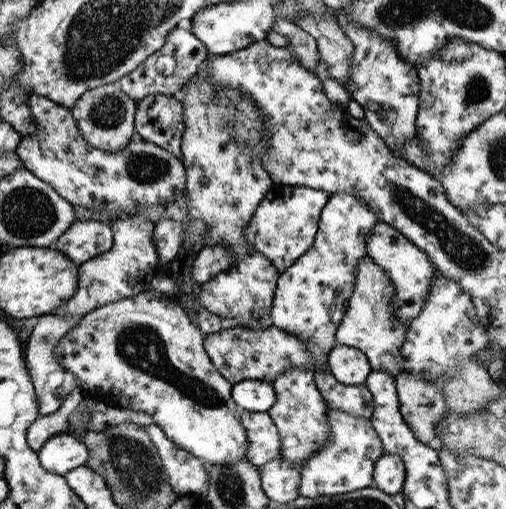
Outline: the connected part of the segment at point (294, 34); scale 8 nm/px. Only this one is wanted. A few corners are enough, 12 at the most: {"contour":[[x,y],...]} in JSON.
{"contour":[[276,18],[271,29],[290,37],[294,58],[313,72],[317,40],[292,21]]}

